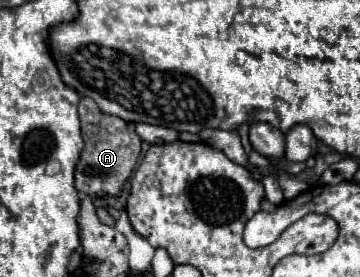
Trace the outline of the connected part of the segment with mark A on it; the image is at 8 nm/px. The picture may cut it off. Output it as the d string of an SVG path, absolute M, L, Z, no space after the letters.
M81 98L79 102L79 118L81 118L81 132L85 148L81 152L79 164L75 168L75 188L79 192L97 194L111 194L117 196L121 192L123 182L131 176L137 158L141 154L141 138L131 130L131 124L119 116L109 116L99 110L95 100Z

